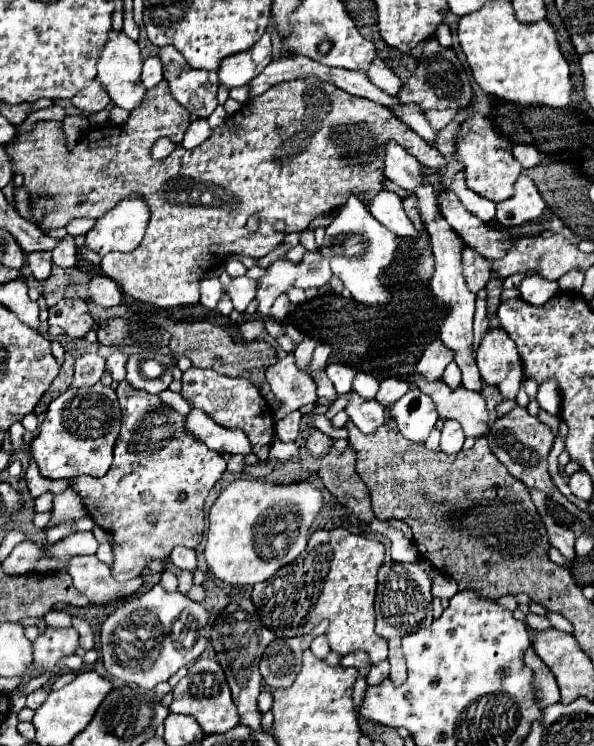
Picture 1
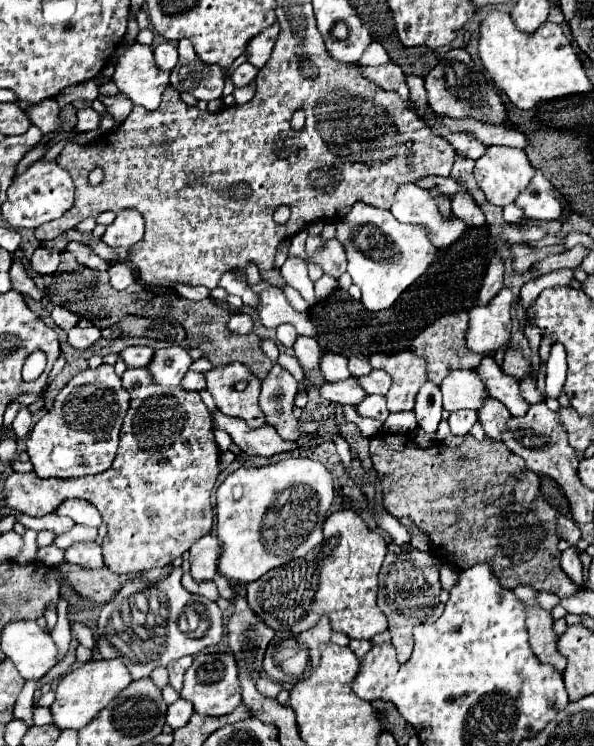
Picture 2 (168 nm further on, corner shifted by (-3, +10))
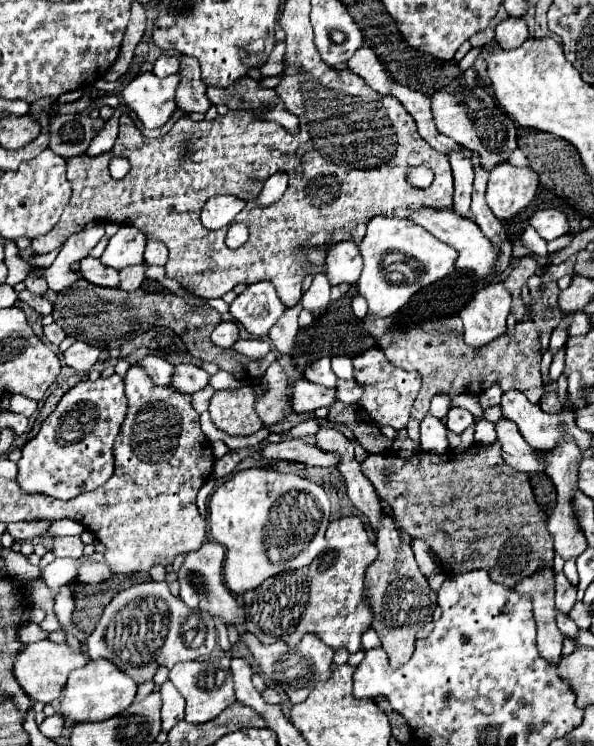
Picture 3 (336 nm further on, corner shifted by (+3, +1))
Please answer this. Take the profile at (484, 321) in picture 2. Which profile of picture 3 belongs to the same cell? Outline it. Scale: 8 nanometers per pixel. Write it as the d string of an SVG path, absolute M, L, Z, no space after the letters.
M495 281L483 287L459 313L465 327L465 343L481 347L505 333L505 319L509 311L511 295L503 283Z

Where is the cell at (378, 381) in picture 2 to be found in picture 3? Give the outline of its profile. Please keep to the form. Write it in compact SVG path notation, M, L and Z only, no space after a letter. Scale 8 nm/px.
M339 379L337 385L335 385L335 391L337 391L337 399L347 403L347 405L353 405L361 399L361 387L355 381Z

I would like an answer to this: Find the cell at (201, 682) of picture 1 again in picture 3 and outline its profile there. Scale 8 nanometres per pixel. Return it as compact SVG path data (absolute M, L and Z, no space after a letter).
M229 657L179 663L177 667L171 669L169 681L181 691L183 699L187 701L187 707L185 707L185 721L187 723L205 723L205 721L211 721L223 709L227 709L231 703L235 703L233 677L229 673Z

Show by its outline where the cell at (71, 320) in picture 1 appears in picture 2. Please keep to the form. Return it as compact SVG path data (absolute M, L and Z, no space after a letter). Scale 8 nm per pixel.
M55 306L55 308L51 310L51 318L53 318L53 320L55 320L55 324L57 324L59 328L63 328L63 330L73 328L73 326L81 320L81 316L79 316L79 314L75 314L75 312L67 310L65 306Z

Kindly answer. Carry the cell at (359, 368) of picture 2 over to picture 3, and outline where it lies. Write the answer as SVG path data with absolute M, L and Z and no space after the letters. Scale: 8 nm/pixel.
M339 355L331 359L331 369L339 379L353 379L353 363L349 357Z

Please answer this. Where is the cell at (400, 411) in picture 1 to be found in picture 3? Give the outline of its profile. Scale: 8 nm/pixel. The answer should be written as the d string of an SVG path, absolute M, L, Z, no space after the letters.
M427 415L421 421L421 449L429 453L437 453L437 455L443 455L449 451L447 429L437 417Z

